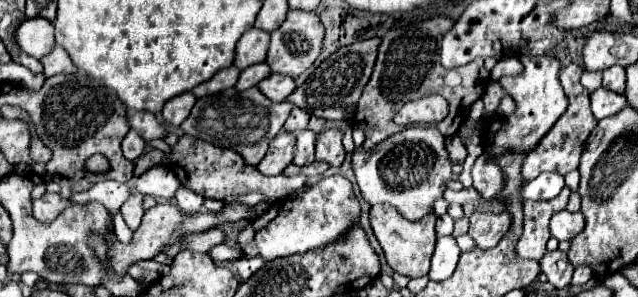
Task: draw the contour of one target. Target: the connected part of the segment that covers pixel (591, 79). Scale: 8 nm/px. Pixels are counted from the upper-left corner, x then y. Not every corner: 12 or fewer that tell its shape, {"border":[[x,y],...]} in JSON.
{"border":[[584,71],[580,82],[588,91],[602,85],[602,71]]}

